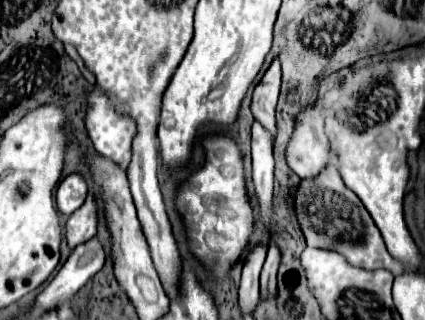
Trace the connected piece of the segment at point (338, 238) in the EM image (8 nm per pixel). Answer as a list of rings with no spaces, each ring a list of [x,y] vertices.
[[[328,162],[328,166],[316,178],[300,180],[300,184],[294,190],[294,212],[306,246],[338,252],[346,258],[348,264],[360,266],[364,270],[386,268],[394,276],[400,276],[404,272],[404,264],[396,262],[396,258],[388,254],[380,230],[376,228],[368,210],[362,206],[360,198],[352,190],[348,190],[340,180],[334,162]]]

